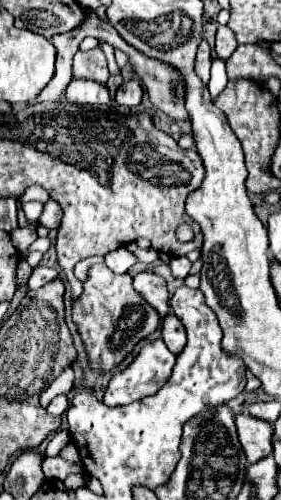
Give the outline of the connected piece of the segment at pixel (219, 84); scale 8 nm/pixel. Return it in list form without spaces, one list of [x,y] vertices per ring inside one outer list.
[[[215,58],[213,66],[211,66],[211,80],[209,80],[211,96],[215,98],[225,88],[227,82],[229,82],[229,78],[227,78],[227,72],[225,72],[225,62],[221,58]]]

